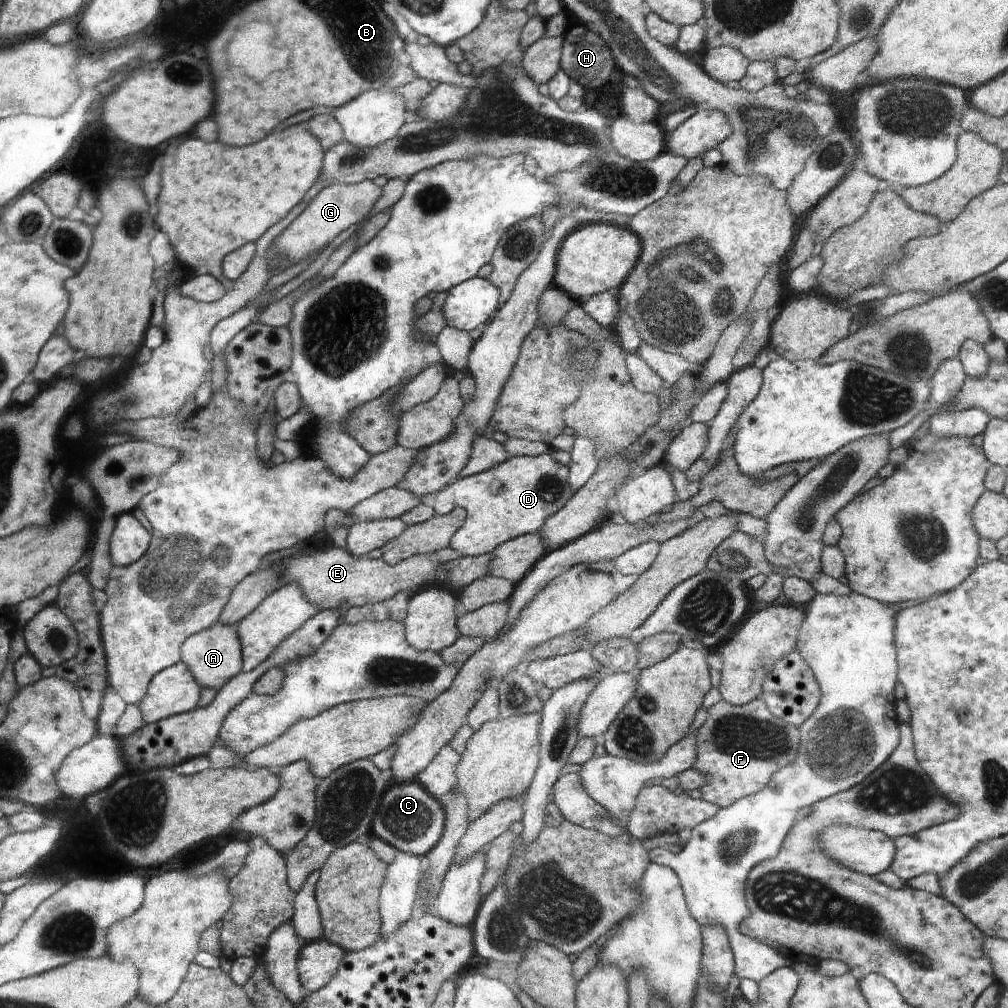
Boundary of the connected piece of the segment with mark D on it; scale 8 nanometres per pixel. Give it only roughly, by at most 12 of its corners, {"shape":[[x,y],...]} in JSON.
{"shape":[[546,450],[434,493],[462,507],[450,547],[492,553],[540,531],[576,492]]}

